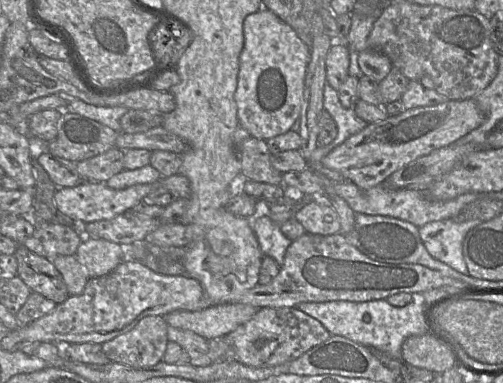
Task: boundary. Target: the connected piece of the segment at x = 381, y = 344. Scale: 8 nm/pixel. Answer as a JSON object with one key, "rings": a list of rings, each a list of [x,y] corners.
{"rings":[[[417,297],[403,307],[394,307],[385,299],[367,302],[302,302],[295,307],[318,320],[331,335],[346,337],[371,348],[377,354],[393,358],[401,358],[402,345],[407,338],[427,334],[423,302]]]}

